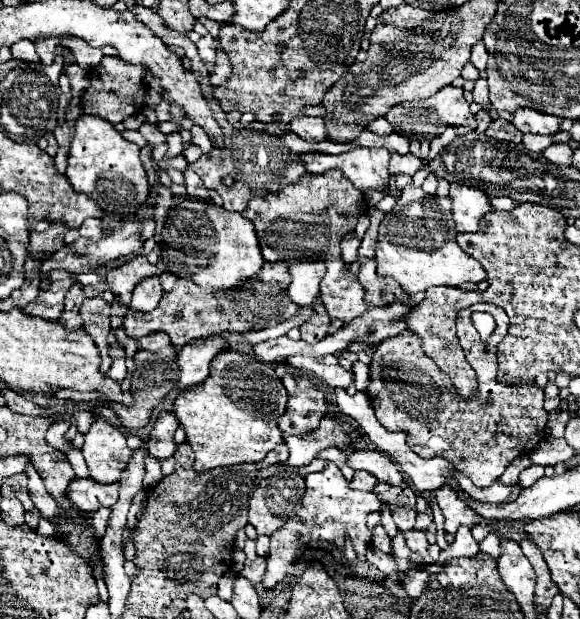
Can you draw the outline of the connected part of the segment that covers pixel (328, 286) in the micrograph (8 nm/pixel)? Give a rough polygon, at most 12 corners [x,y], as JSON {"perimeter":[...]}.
{"perimeter":[[341,257],[327,259],[321,301],[349,325],[367,311],[365,289]]}

